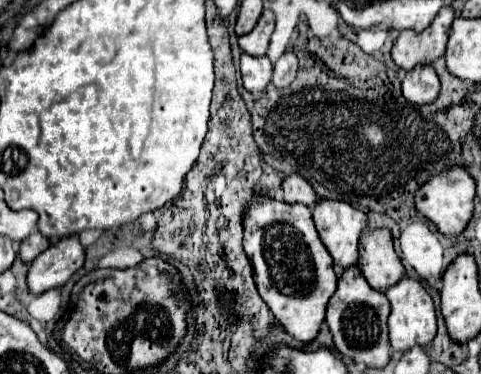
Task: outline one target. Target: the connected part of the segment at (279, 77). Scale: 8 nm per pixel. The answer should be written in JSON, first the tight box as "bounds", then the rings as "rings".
{"bounds":[272,51,298,89],"rings":[[[286,51],[286,53],[278,59],[278,63],[276,63],[276,67],[274,67],[272,85],[278,87],[278,89],[288,87],[288,85],[294,81],[296,73],[298,73],[298,59],[296,59],[294,53]]]}

